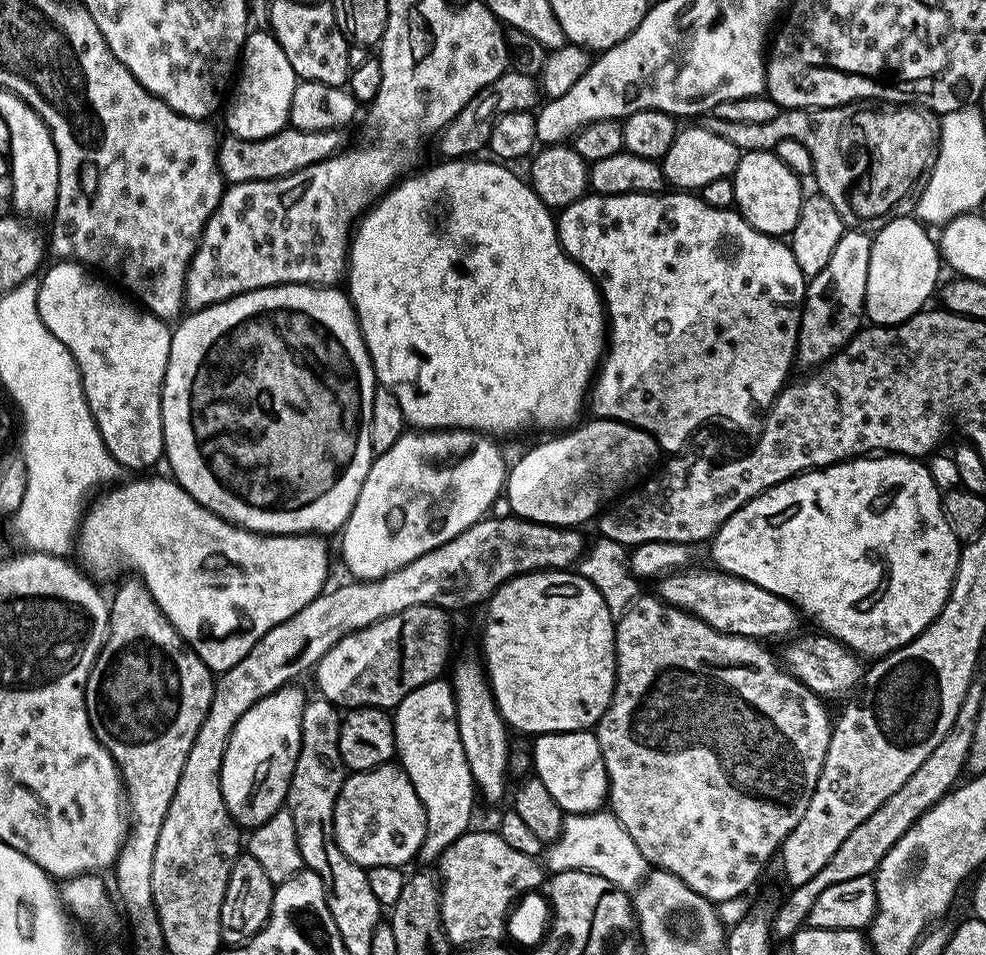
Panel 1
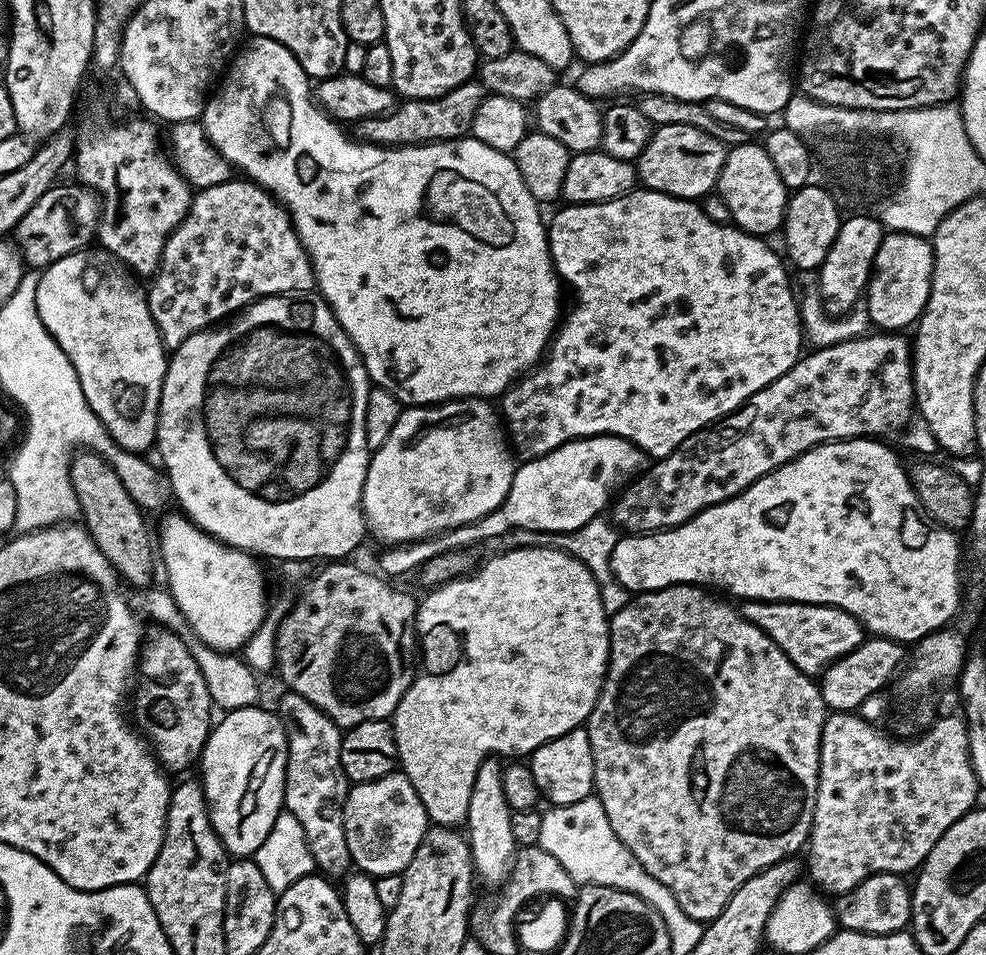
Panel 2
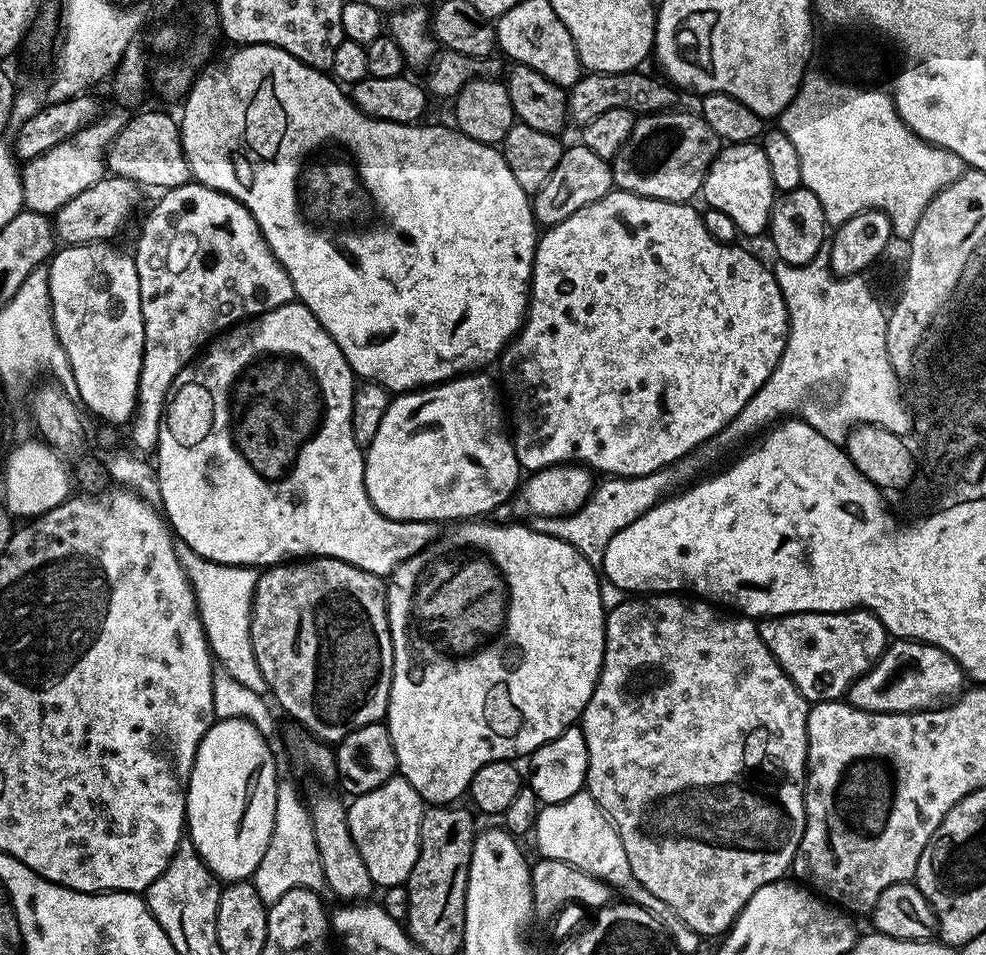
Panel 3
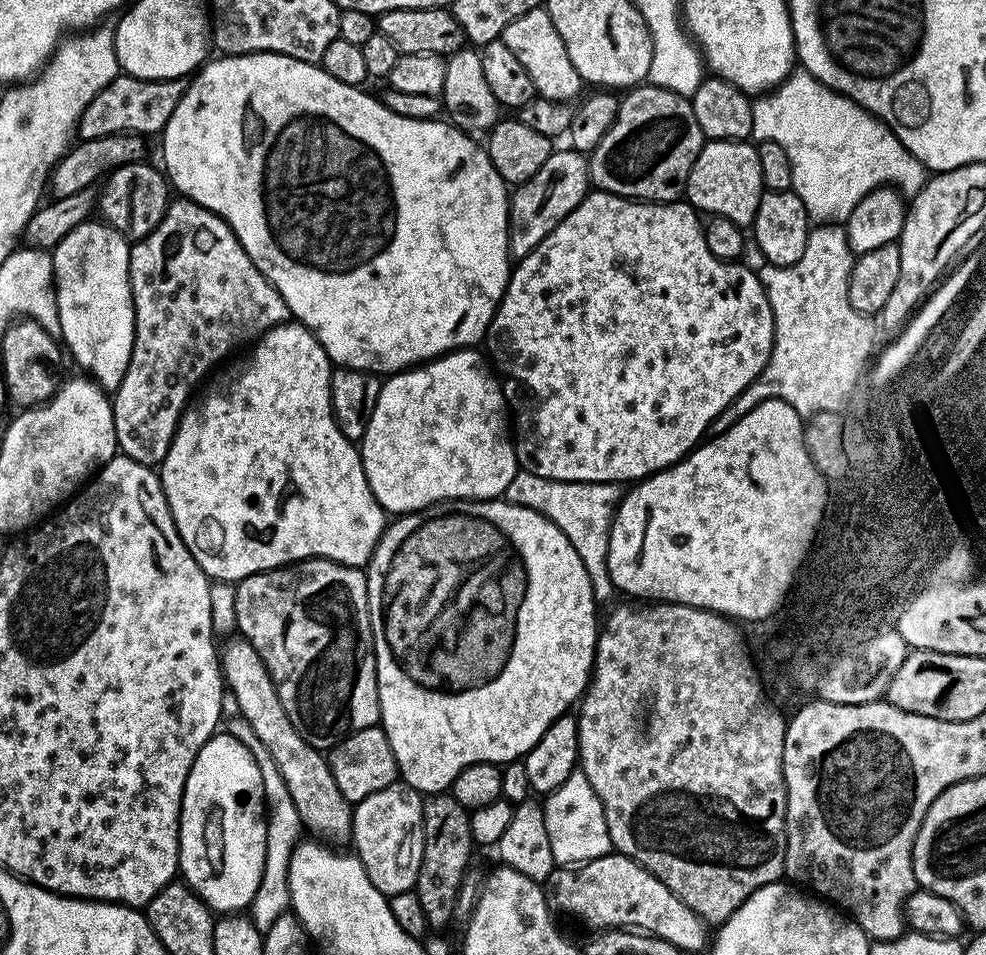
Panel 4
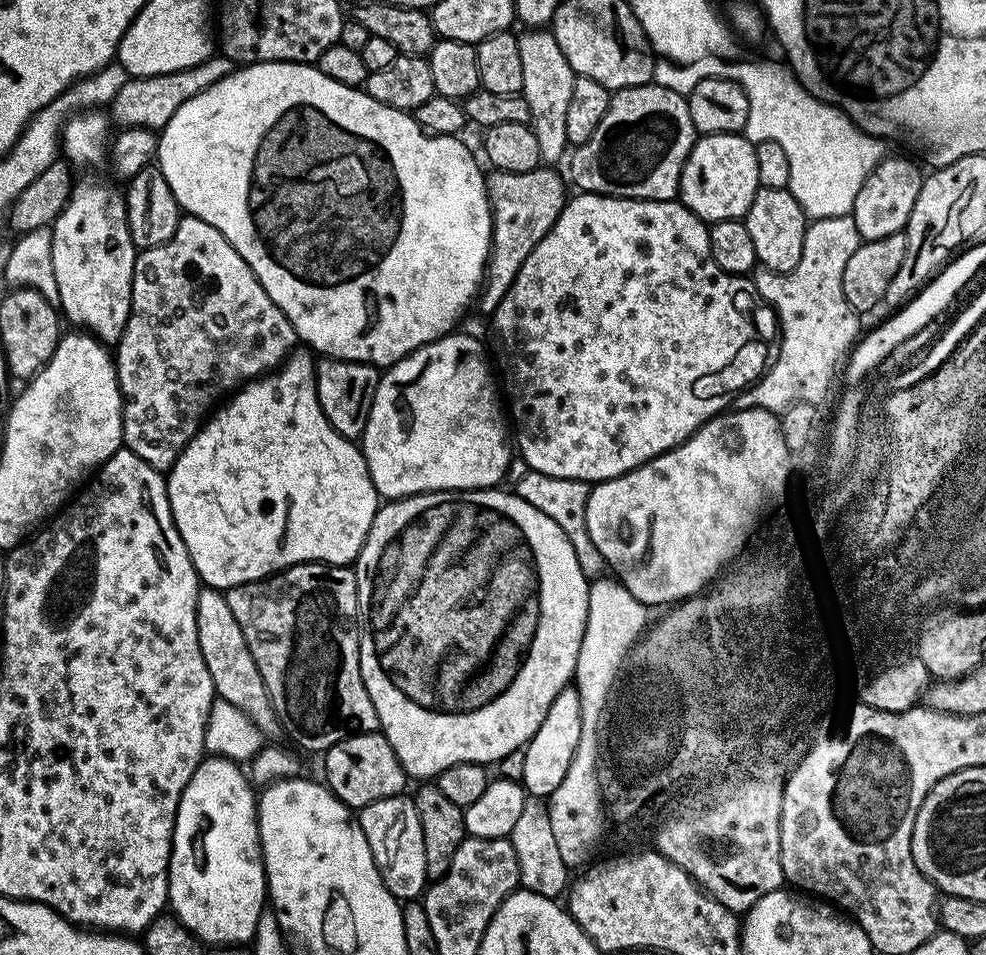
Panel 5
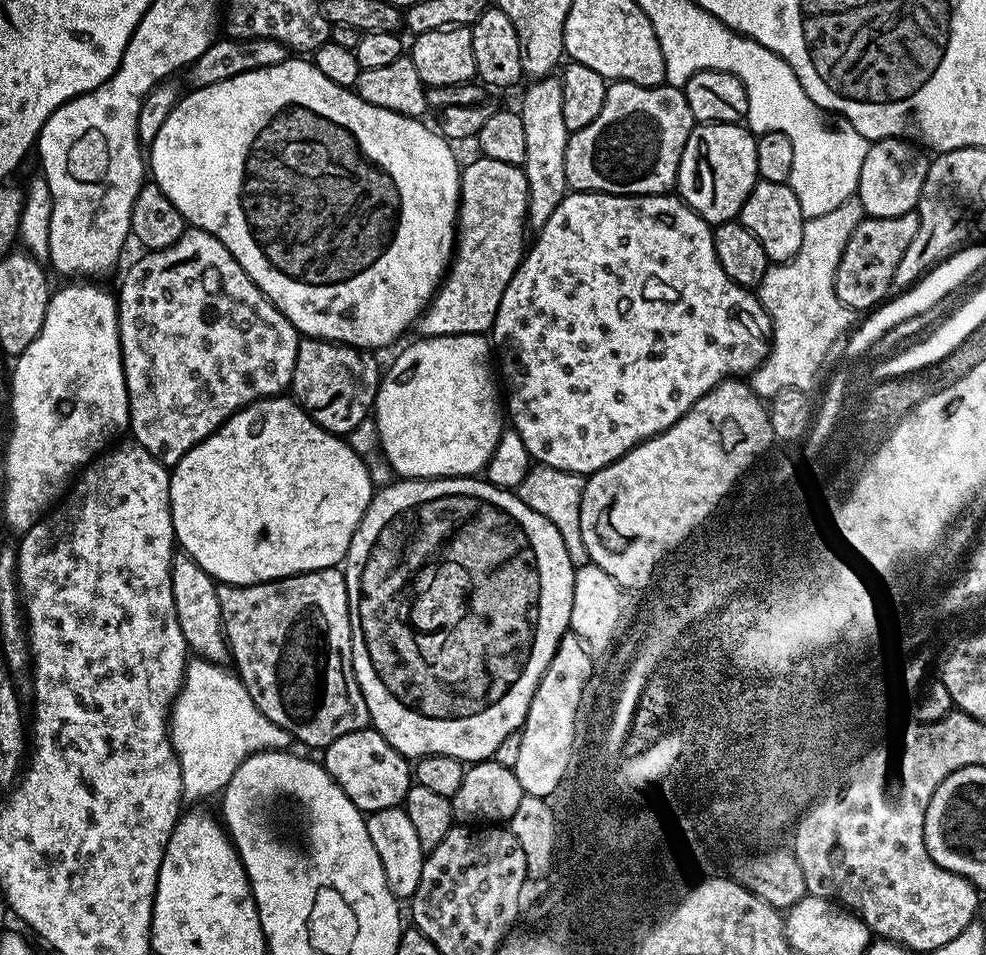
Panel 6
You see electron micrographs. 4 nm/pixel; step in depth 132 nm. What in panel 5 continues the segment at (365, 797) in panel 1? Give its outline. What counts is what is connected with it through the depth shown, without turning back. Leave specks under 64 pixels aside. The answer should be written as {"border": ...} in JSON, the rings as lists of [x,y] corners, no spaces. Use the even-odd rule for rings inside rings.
{"border":[[[401,794],[370,802],[370,806],[359,809],[358,819],[386,890],[401,902],[412,902],[423,893],[430,877],[426,870],[426,850],[416,801],[406,797]]]}

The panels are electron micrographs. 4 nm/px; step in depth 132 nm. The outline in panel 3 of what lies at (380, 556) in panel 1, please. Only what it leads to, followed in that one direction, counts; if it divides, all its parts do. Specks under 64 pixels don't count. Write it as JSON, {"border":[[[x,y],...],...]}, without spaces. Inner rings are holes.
{"border":[[[461,374],[435,386],[425,386],[419,390],[405,392],[389,399],[386,418],[382,418],[382,426],[378,426],[378,434],[374,434],[374,442],[367,445],[364,457],[364,485],[368,491],[370,502],[383,516],[391,520],[410,520],[413,522],[441,522],[440,520],[464,522],[469,518],[483,517],[480,516],[483,512],[495,513],[497,508],[507,505],[513,499],[522,480],[522,469],[516,457],[516,447],[512,444],[509,425],[506,423],[505,409],[504,412],[500,409],[502,392],[497,381],[495,384],[490,377],[480,375],[484,374]]]}

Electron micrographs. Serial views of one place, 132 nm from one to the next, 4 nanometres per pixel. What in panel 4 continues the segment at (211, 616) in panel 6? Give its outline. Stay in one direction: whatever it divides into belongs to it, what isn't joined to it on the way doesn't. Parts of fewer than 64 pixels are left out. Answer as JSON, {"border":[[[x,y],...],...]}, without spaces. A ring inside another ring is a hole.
{"border":[[[235,638],[223,641],[220,652],[220,670],[224,673],[227,691],[236,699],[239,715],[250,726],[250,730],[270,750],[270,758],[274,758],[274,766],[278,766],[282,782],[286,782],[286,790],[294,802],[294,810],[298,810],[298,818],[305,829],[308,828],[313,837],[332,846],[344,846],[352,838],[353,801],[347,800],[338,790],[338,782],[334,782],[332,768],[328,765],[328,756],[321,749],[315,748],[306,738],[294,730],[294,722],[290,722],[290,714],[282,707],[278,698],[278,690],[251,640]]]}

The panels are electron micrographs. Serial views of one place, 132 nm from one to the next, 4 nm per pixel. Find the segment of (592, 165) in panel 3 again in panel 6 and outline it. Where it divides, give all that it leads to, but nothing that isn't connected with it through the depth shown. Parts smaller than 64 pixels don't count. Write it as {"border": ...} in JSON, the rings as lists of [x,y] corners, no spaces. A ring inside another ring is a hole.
{"border":[[[477,155],[476,160],[472,160],[467,165],[463,165],[460,174],[460,203],[458,205],[458,231],[454,237],[454,259],[447,269],[446,278],[441,279],[433,297],[428,301],[428,307],[420,313],[420,319],[416,321],[414,328],[421,337],[430,336],[457,336],[458,334],[474,334],[475,332],[484,334],[491,329],[494,318],[498,314],[498,306],[502,302],[502,294],[506,286],[514,278],[514,274],[520,268],[520,262],[526,255],[526,243],[524,244],[524,228],[528,218],[528,184],[525,182],[523,167],[506,162],[494,162],[494,158],[486,158]]]}

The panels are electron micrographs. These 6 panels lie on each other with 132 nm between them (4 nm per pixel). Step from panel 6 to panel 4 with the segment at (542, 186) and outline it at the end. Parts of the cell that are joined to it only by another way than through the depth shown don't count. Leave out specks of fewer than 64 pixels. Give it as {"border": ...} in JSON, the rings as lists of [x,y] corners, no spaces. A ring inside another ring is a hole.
{"border":[[[541,6],[530,10],[530,14],[522,14],[522,18],[514,18],[510,26],[506,26],[502,37],[504,44],[510,46],[514,58],[530,74],[533,89],[543,99],[553,102],[568,102],[580,92],[582,81],[578,70],[574,70],[574,62],[570,62],[570,54],[566,54],[566,46],[562,42],[562,34],[550,18],[547,7]]]}

